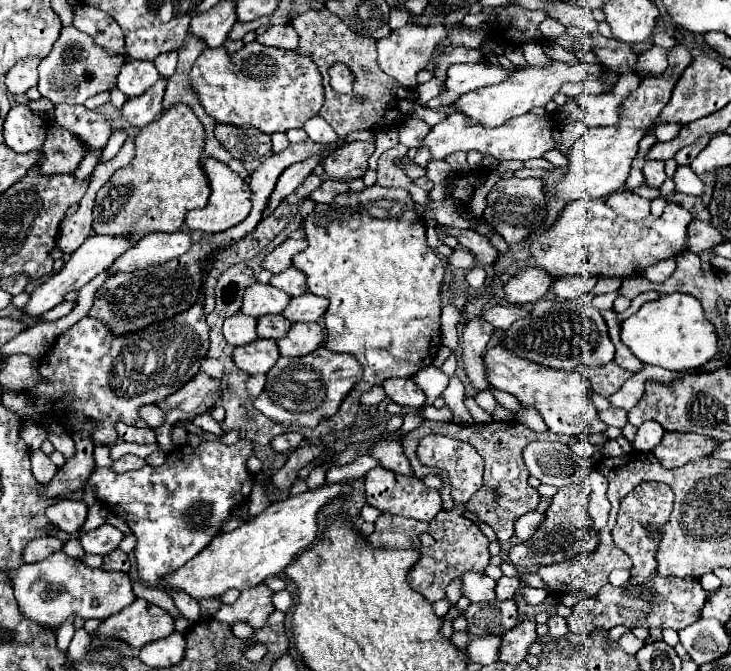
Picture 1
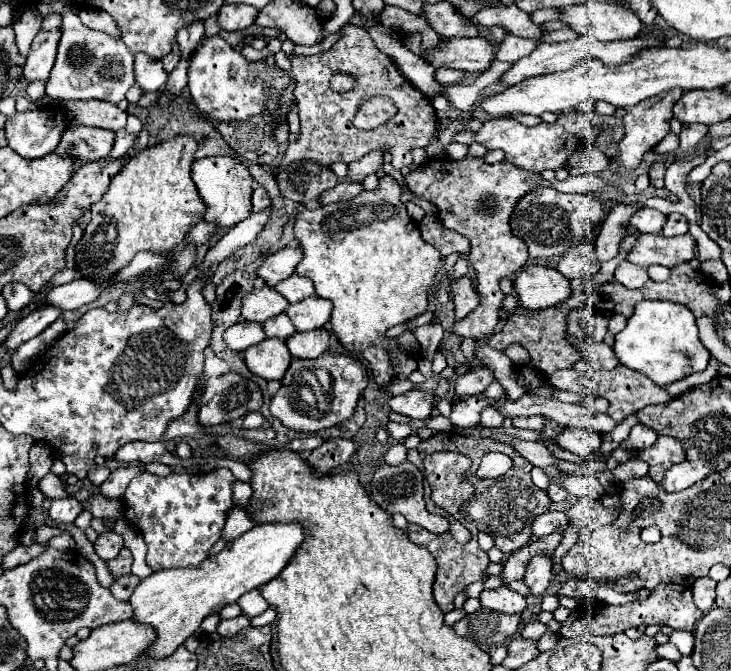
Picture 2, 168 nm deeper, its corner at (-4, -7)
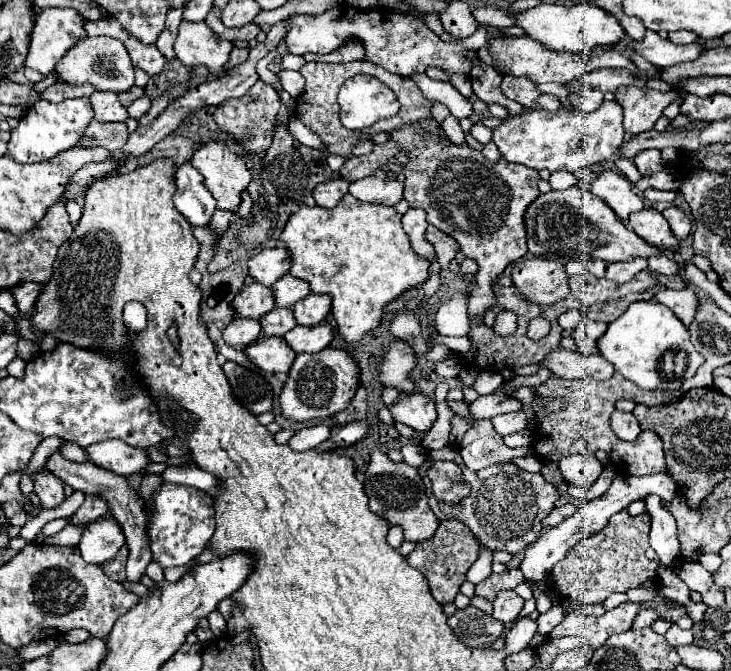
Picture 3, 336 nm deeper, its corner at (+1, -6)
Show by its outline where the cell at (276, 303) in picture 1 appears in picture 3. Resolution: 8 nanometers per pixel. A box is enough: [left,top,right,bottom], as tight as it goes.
[233,283,275,321]

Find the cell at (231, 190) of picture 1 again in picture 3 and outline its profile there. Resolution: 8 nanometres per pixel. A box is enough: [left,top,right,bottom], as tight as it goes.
[191,141,251,213]

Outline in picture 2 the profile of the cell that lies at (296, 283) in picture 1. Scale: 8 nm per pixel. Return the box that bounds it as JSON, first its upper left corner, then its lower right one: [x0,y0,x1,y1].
[274,274,314,304]

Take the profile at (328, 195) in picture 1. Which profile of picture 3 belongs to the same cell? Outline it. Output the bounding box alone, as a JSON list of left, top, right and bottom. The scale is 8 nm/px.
[313,177,349,209]

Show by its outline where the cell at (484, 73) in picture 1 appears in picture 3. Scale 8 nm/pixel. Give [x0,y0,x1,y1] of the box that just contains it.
[591,29,703,67]

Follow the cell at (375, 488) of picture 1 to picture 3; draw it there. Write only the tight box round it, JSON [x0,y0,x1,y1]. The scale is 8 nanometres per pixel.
[365,451,439,543]

